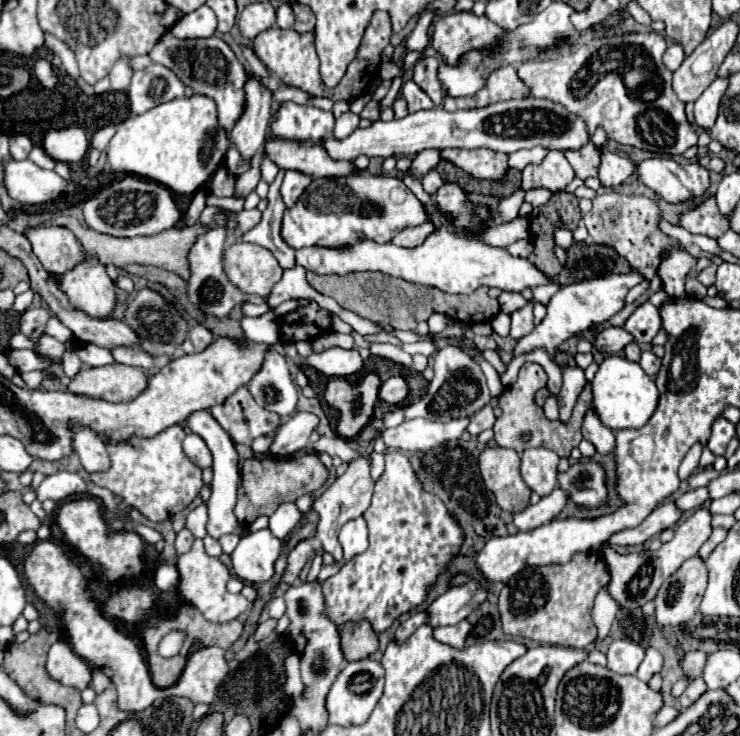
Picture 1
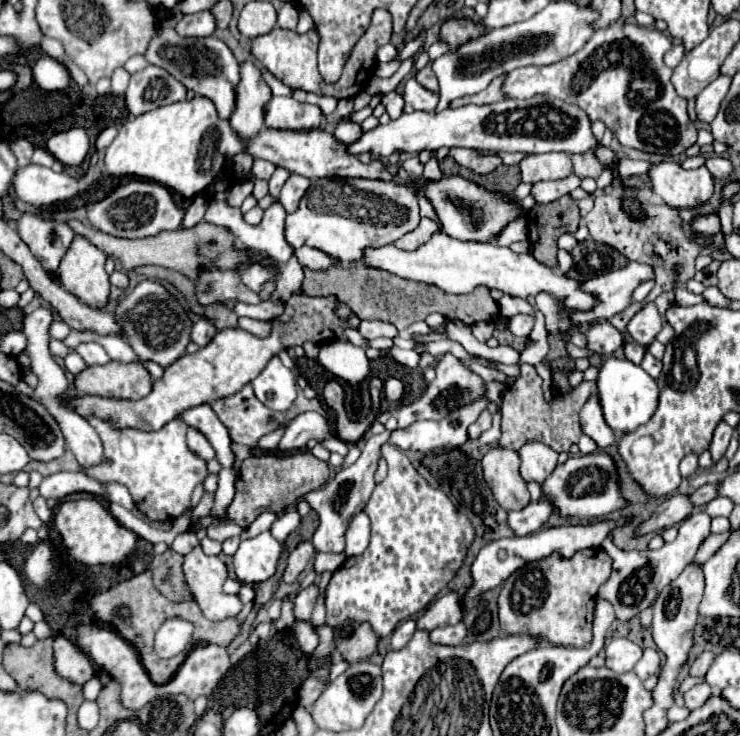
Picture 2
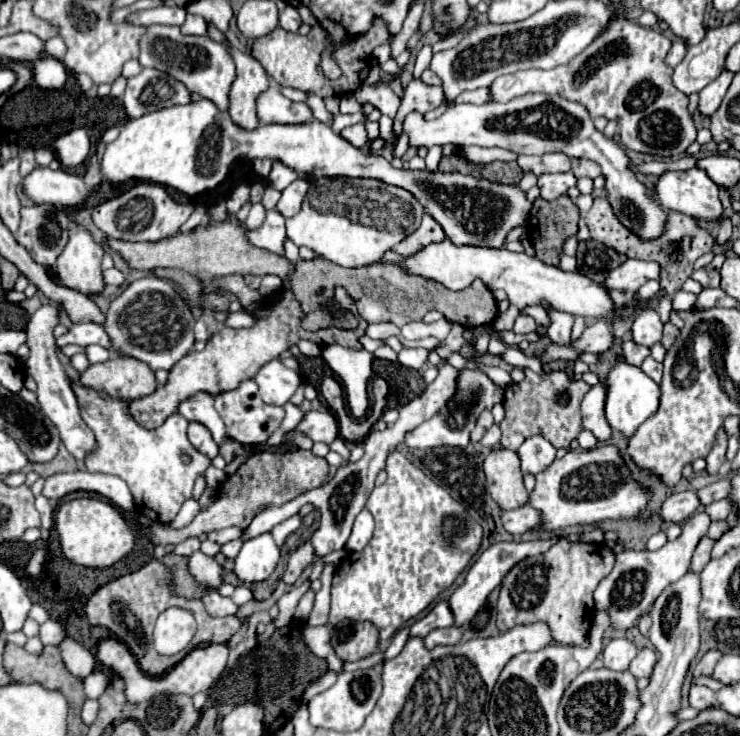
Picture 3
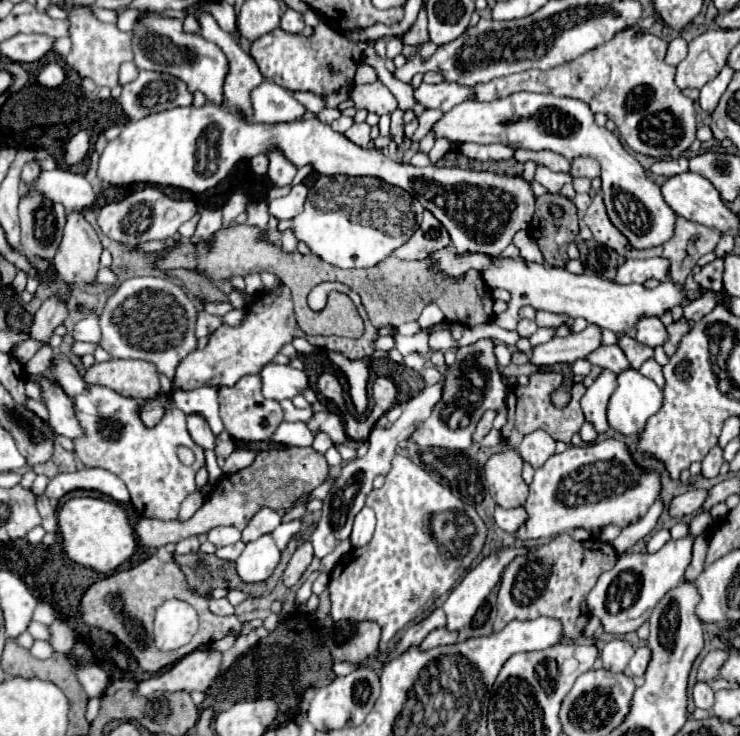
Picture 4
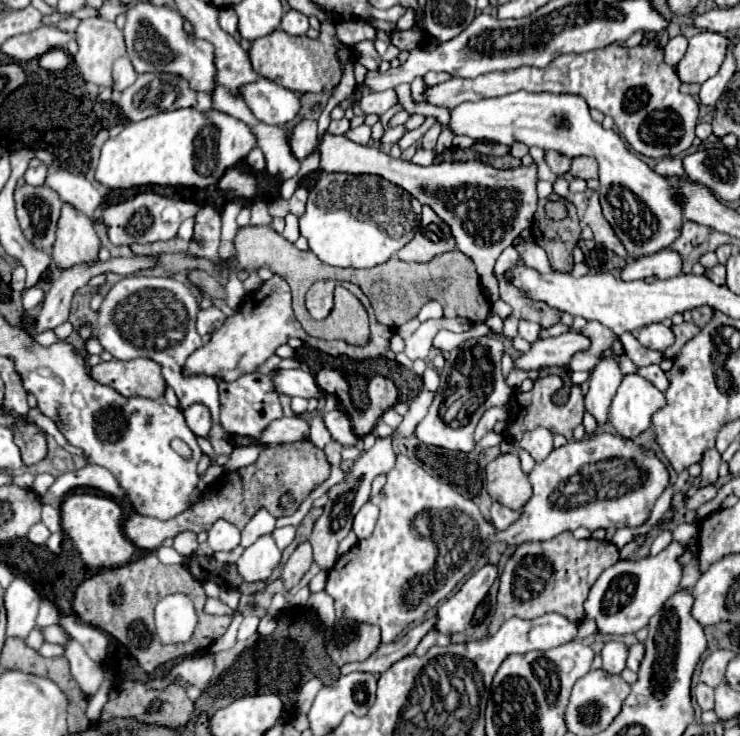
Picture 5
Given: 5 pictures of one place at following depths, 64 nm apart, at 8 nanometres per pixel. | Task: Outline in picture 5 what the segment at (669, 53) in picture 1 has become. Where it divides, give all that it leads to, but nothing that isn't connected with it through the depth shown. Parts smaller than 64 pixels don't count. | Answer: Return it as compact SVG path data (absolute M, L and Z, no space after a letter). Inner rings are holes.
M676 36L676 38L670 38L664 52L666 52L666 64L670 66L676 66L684 54L686 54L686 46L688 46L688 40L684 36Z

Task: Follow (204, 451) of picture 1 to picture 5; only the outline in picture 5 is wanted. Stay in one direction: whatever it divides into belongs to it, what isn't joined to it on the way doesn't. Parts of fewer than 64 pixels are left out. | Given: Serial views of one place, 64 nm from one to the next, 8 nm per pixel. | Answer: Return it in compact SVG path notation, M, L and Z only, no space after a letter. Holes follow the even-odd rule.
M194 404L192 408L188 408L188 410L184 412L184 416L186 416L188 428L190 428L196 436L208 438L210 428L212 428L212 422L210 422L208 410L206 410L202 404Z

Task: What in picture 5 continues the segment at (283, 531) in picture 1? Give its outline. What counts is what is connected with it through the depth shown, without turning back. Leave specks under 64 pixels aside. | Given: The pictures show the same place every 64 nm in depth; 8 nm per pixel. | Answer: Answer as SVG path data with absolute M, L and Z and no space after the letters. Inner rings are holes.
M284 526L284 528L276 528L272 532L272 538L276 540L276 546L284 550L294 540L294 534L296 534L296 526Z

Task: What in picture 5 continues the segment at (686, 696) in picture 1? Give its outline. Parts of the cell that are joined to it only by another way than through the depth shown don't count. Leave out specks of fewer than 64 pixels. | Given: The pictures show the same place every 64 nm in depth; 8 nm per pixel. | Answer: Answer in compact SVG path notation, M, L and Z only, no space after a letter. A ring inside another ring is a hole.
M698 682L696 686L696 702L702 710L712 710L714 708L714 690L708 688L706 684Z

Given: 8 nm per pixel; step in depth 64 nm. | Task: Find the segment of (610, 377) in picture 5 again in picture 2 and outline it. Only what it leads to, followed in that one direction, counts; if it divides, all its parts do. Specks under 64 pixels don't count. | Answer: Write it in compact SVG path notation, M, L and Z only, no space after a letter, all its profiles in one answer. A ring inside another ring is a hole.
M596 394L590 396L590 400L580 410L580 424L582 424L582 432L590 436L598 444L598 448L604 450L616 442L612 428L608 428L608 424L602 418L600 402L596 400Z

